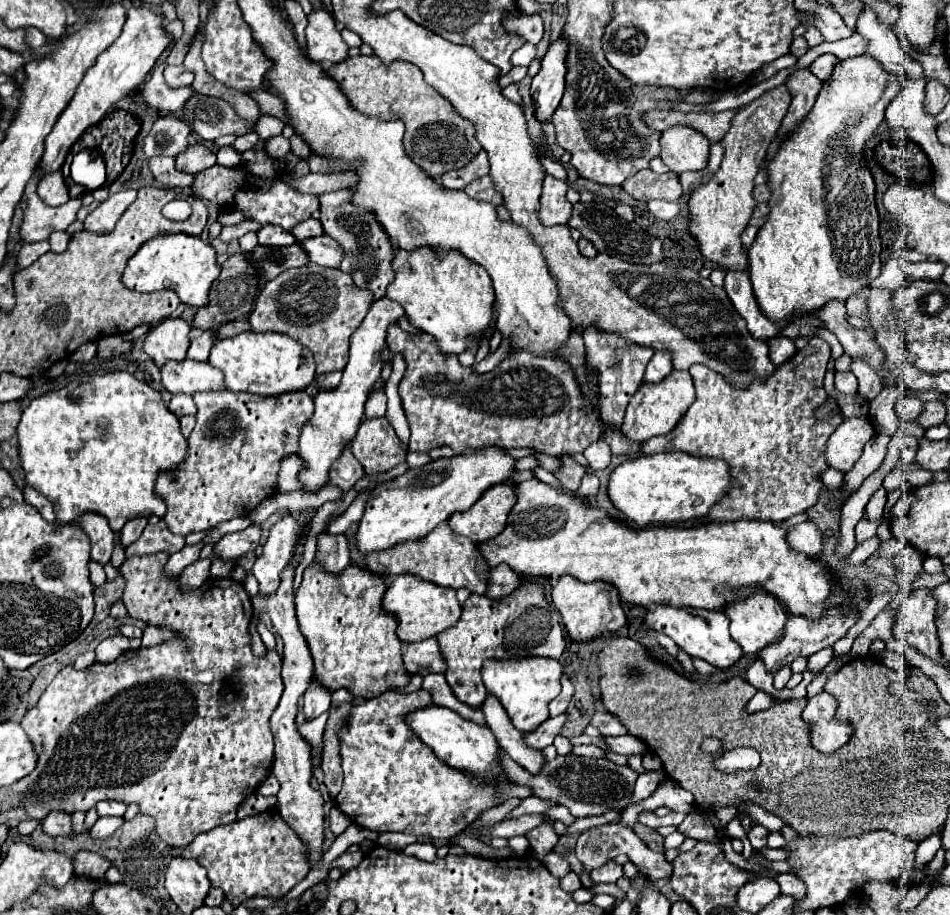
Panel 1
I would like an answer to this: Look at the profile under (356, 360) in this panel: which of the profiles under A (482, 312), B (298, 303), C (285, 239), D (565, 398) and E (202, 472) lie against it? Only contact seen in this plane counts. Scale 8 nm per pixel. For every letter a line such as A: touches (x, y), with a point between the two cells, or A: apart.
A: touches (397, 302)
B: touches (353, 333)
C: apart
D: touches (386, 332)
E: touches (305, 423)

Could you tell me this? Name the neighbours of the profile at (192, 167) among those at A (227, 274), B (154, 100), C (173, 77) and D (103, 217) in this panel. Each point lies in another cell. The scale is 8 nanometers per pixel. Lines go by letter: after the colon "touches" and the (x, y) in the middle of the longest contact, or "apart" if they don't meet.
A: apart
B: apart
C: apart
D: apart

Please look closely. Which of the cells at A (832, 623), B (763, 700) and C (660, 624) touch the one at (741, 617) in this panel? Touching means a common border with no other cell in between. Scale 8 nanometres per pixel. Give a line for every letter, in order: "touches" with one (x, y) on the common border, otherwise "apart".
A: touches (776, 640)
B: apart
C: touches (730, 633)

